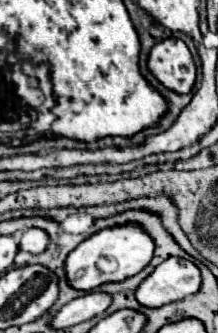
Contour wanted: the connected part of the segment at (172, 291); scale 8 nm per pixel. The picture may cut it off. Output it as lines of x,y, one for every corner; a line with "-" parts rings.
170,258
154,268
154,272
136,288
136,300
146,308
160,308
178,302
200,288
200,272
190,260

